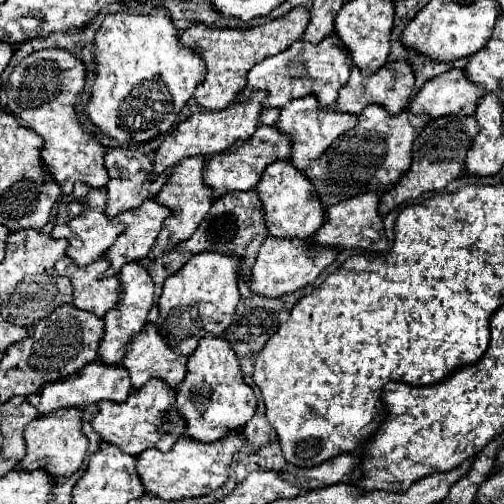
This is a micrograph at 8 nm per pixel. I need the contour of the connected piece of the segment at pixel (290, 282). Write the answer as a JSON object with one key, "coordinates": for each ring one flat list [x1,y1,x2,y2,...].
{"coordinates":[[268,237,260,253,256,257,256,263,250,273,250,289,258,295,266,297,280,297,284,293,292,293,296,289,302,289,318,279,318,275,336,259,340,251,332,247,316,247,310,241,304,239,280,239,280,237]]}

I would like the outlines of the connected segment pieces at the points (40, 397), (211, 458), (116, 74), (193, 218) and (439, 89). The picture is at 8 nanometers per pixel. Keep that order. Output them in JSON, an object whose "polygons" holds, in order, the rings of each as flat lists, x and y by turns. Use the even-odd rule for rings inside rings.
{"polygons":[[[92,361,86,367,82,367,78,373,70,375,68,379,60,379,56,383,48,383,42,387,40,393,26,397,38,411,40,415,48,415,50,411,58,407,84,407,90,403,100,403,100,401,124,401,132,393,132,383,128,379,128,371,120,365,106,365,102,361]],[[232,431,214,443,200,443,192,437,180,437,170,453,162,453,156,449,146,449,144,453,140,453,136,469,146,487,146,493,158,495,162,499,202,497,226,485,234,455,240,449,244,449,244,439,240,439,240,431]],[[154,7,152,13,140,15,136,9,124,9,106,15,96,37,96,81,92,87,92,99,86,105,86,113,92,123,96,123,102,133,116,141,150,141,160,133,168,133,176,121,176,115,184,109,192,97,196,85,204,79,206,67,204,59,196,51,180,47,178,31,168,15,166,7]],[[182,159,172,169,172,175,170,175,168,183,156,195,156,199,160,203,164,203,172,211,172,215,164,221,162,231,160,231,160,235,156,239,156,245,152,247,152,251,148,255,150,259,156,259,164,251,170,251,172,247,176,247,172,243,180,243,180,241,188,239,196,231,196,227,204,219,204,215,208,213,214,199,212,199,212,191,208,191,208,187,204,187,204,163,208,163,208,159]],[[450,69,430,79,418,95,410,101,408,111,426,113,430,117,442,115,474,115,484,87,472,85,464,69]]]}

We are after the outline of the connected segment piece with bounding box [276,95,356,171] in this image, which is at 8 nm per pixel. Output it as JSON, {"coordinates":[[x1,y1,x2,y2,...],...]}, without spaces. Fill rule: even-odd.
{"coordinates":[[306,95,300,97,296,101,290,101,282,107,282,115,276,123,276,127,288,135,292,135,292,155,290,161,298,167,298,169,306,169,308,161,314,161,316,157,320,157,336,137,340,137,344,131,348,131,350,127,356,125,356,115,352,113,340,113,334,109,320,109,318,107,318,99,314,95]]}

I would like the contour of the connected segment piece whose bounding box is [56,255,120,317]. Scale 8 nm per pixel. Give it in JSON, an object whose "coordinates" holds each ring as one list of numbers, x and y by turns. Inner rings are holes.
{"coordinates":[[62,257,56,263,56,271,60,275,72,277,74,283,74,305,86,311,104,317,120,297,120,281,118,279,102,279,106,269,110,267,108,257,100,257,98,261,90,263,88,267,76,267,72,259]]}

